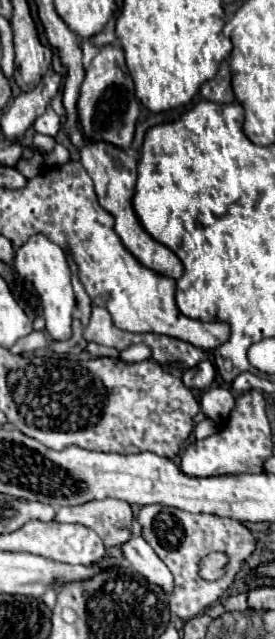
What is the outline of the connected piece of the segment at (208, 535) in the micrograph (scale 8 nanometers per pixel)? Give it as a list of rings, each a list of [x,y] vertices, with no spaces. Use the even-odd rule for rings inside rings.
[[[160,504],[142,506],[138,512],[138,522],[142,526],[142,538],[154,548],[160,560],[170,568],[174,574],[174,594],[170,596],[170,612],[188,620],[198,616],[206,608],[210,608],[232,584],[236,572],[240,570],[242,562],[254,552],[254,536],[252,532],[232,518],[220,518],[212,514],[192,514],[178,508],[168,508]],[[210,552],[228,552],[230,564],[224,576],[216,582],[200,578],[200,560]]]

